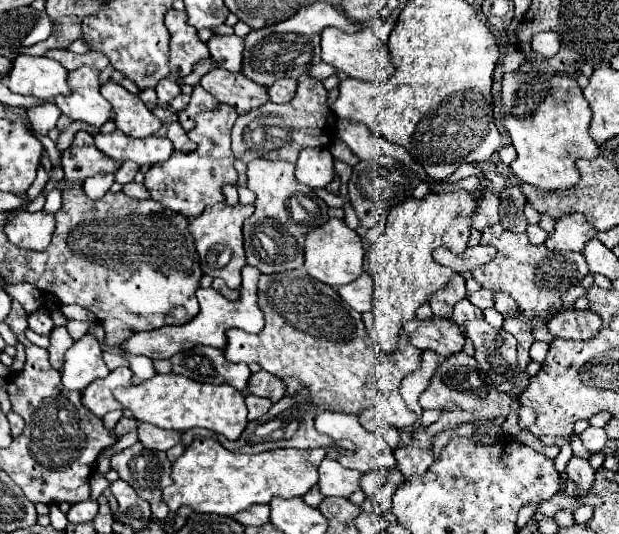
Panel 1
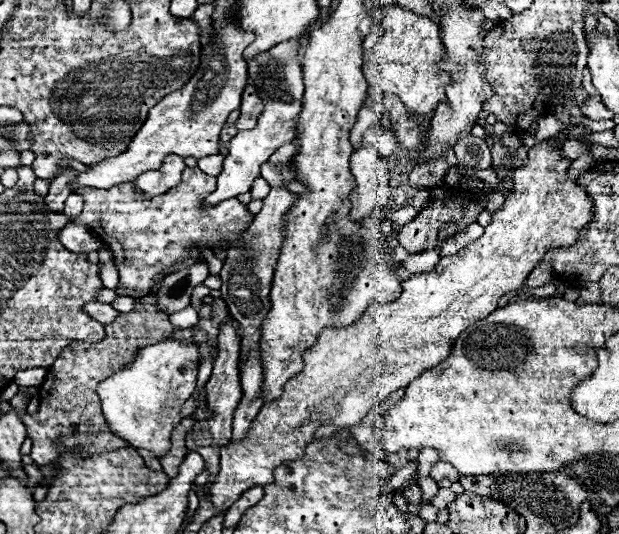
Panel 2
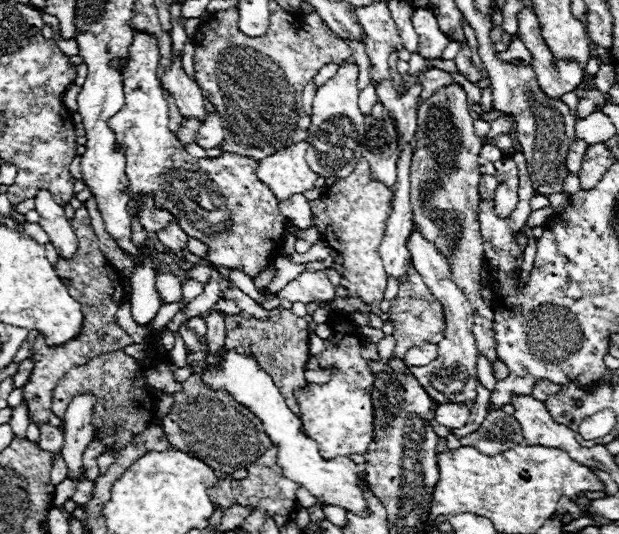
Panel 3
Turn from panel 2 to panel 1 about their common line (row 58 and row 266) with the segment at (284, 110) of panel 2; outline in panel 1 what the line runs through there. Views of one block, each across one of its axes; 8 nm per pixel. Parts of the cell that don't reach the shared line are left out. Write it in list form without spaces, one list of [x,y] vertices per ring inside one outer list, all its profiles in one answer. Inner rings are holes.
[[[254,160],[248,164],[246,176],[248,188],[256,194],[256,210],[244,222],[244,250],[248,264],[258,268],[262,274],[300,268],[304,264],[304,238],[312,228],[318,228],[328,220],[328,206],[316,196],[312,188],[296,180],[294,164],[290,162]]]

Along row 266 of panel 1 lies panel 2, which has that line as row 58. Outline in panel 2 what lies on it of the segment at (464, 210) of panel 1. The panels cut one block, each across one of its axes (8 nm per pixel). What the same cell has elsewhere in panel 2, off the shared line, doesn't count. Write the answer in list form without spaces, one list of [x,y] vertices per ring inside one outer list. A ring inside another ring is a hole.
[[[402,6],[382,8],[376,22],[384,34],[372,50],[370,62],[364,70],[368,84],[380,92],[396,94],[412,114],[434,112],[434,108],[446,100],[444,86],[452,82],[450,74],[438,68],[438,62],[446,58],[446,50],[436,24],[430,18],[418,16]]]

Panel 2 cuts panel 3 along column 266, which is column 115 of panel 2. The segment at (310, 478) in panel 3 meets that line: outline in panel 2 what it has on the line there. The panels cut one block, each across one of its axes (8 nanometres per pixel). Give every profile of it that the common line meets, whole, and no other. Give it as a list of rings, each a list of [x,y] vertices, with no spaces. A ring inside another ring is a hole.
[[[182,340],[158,342],[142,348],[128,368],[112,374],[98,386],[110,432],[122,436],[128,446],[144,448],[154,458],[162,458],[170,450],[170,432],[180,424],[178,414],[196,390],[196,368],[198,350]]]

